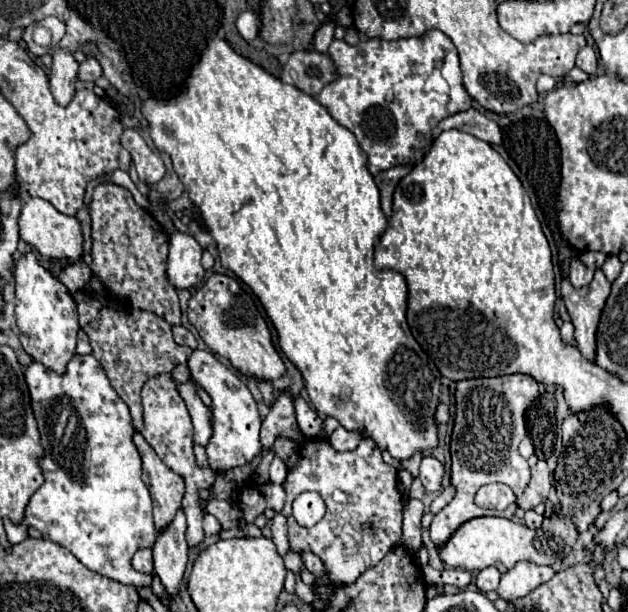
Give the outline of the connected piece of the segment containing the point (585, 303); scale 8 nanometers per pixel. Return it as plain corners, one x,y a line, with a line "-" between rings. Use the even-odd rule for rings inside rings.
595,270
595,278
591,281
591,286
585,288
573,288
567,278
561,280
561,294
569,310
571,322
575,326
577,348
591,362
595,360
595,332
597,332
599,316
609,292
611,292
611,284
607,282
601,270

